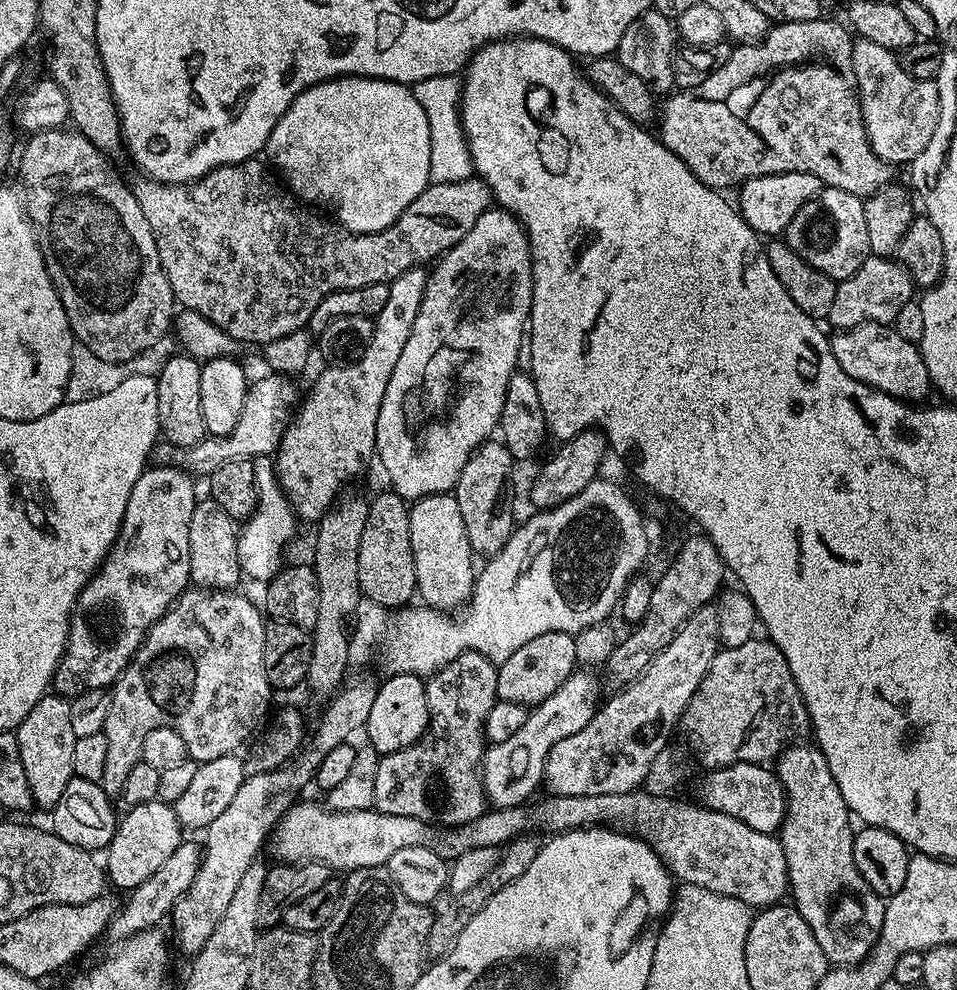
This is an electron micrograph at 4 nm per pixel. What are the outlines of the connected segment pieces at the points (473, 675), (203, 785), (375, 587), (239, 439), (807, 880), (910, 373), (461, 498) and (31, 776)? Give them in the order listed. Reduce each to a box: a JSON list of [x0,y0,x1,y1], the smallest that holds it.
[[374,652,497,830],[174,707,305,829],[358,490,417,610],[153,374,298,478],[774,742,886,965],[831,324,933,402],[454,438,514,553],[14,694,74,810]]

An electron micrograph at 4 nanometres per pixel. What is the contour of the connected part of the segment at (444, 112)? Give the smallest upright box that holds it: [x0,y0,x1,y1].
[414,75,474,184]

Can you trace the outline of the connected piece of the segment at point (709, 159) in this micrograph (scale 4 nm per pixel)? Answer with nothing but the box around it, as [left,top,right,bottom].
[658,18,893,198]

